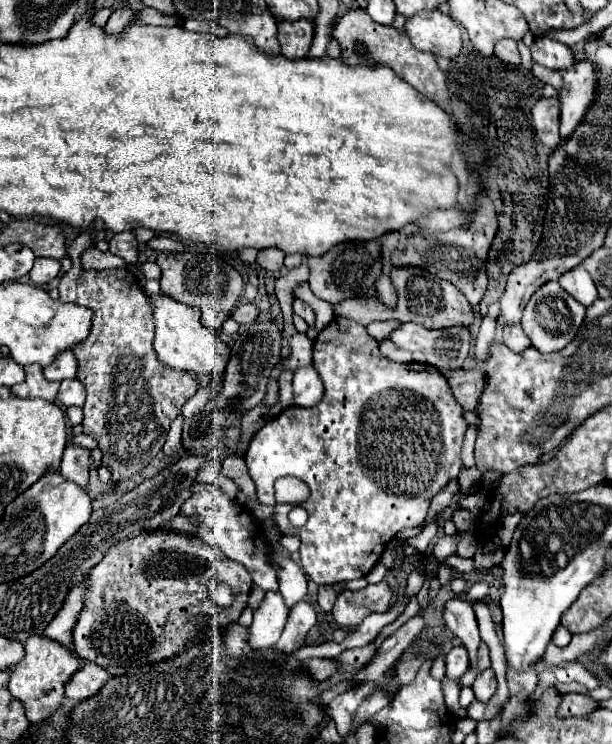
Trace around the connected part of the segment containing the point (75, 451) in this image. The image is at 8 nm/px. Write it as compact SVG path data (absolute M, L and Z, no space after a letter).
M68 443L62 455L62 463L60 463L60 471L66 479L78 483L84 491L88 489L88 465L90 465L90 451L82 449L78 445Z

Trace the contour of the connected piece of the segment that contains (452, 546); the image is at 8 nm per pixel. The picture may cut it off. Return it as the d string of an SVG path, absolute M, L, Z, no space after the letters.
M444 535L444 537L440 537L438 543L436 543L436 553L434 553L434 557L436 557L438 561L448 559L452 553L456 553L456 543L458 543L458 539L456 539L454 535Z

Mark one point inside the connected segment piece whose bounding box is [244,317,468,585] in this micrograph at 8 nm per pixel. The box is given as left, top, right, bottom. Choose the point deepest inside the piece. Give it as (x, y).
(386, 437)

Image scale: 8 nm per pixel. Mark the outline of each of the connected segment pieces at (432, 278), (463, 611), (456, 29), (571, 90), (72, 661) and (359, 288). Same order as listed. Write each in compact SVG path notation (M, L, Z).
M412 265L396 267L396 269L392 267L390 279L392 279L396 293L398 293L398 305L394 311L394 319L412 321L412 323L418 323L426 329L440 329L440 327L452 327L452 325L472 325L472 321L474 321L472 307L470 307L468 299L464 297L464 293L456 285L452 285L436 275L430 275L422 267L412 267Z
M454 599L446 603L446 611L444 611L444 621L448 625L448 629L462 639L462 645L468 649L468 657L470 657L470 667L476 669L478 665L478 643L480 643L480 633L478 633L478 623L476 623L476 615L470 603Z
M440 11L410 17L406 21L406 33L412 45L420 51L430 51L446 59L456 59L462 53L460 25Z
M580 61L572 69L562 71L564 85L558 93L560 99L560 135L562 139L576 129L580 117L584 117L584 109L588 109L588 101L592 101L592 89L596 81L592 81L592 63Z
M28 637L24 643L24 659L14 665L8 691L24 703L26 717L32 723L38 723L46 719L54 707L60 705L64 697L64 681L68 681L68 677L72 677L78 667L78 657L58 641L52 641L48 637Z
M346 241L334 245L322 257L306 257L310 265L310 289L316 297L336 305L356 297L378 297L376 281L382 277L382 243L380 241Z

